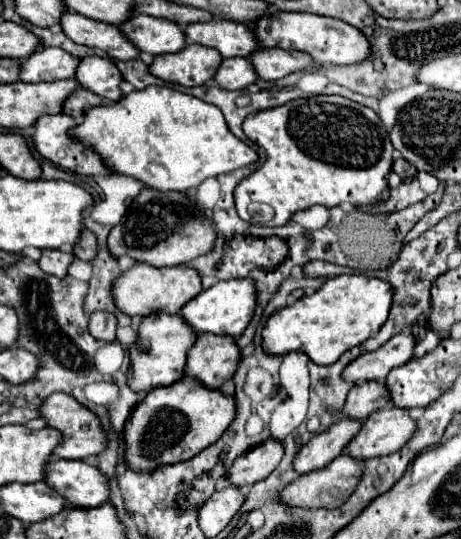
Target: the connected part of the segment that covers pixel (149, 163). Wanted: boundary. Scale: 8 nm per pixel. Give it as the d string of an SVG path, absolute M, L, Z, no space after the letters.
M148 86L122 96L108 106L96 106L84 114L84 122L70 130L74 140L96 148L104 164L122 176L132 176L152 190L184 192L202 180L244 168L258 160L258 154L234 138L222 112L194 96L166 86Z

